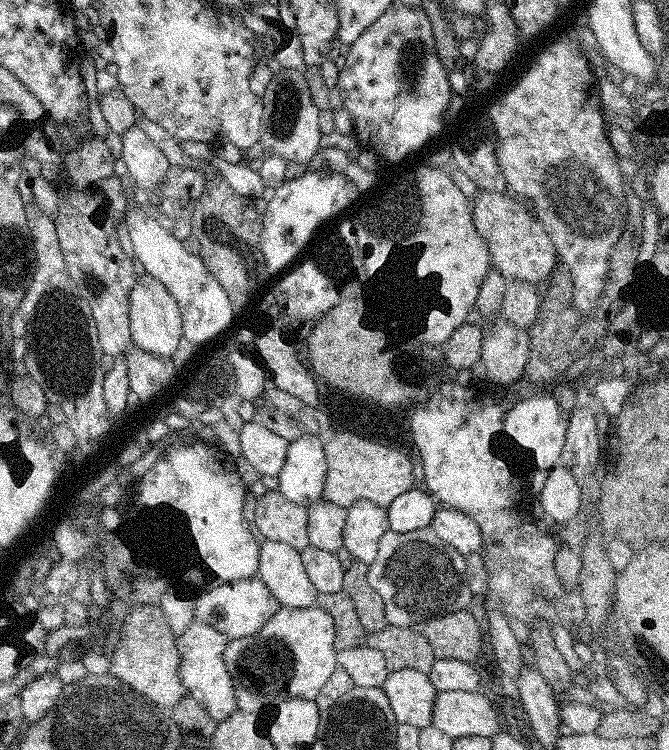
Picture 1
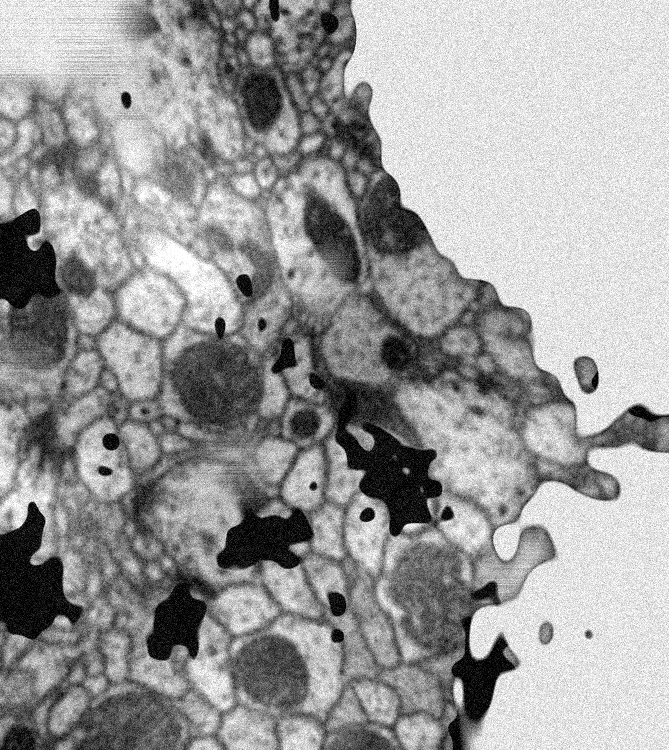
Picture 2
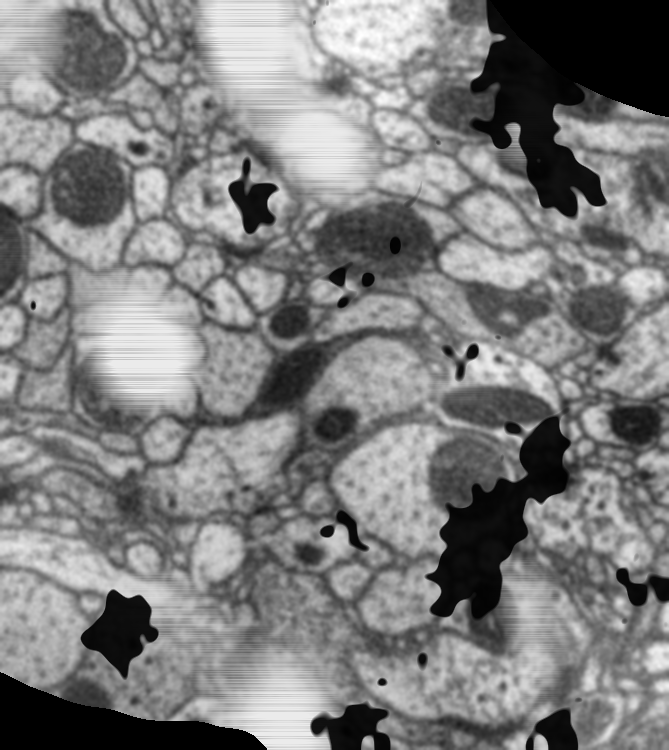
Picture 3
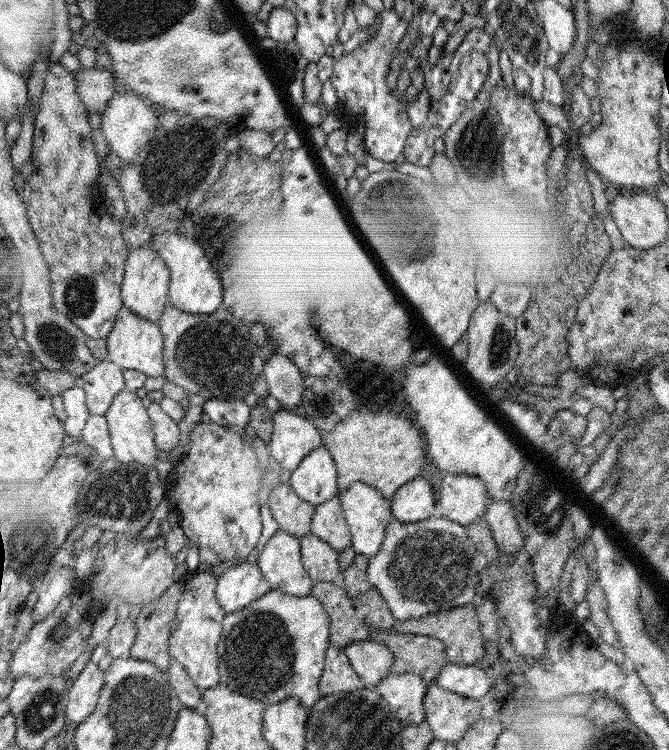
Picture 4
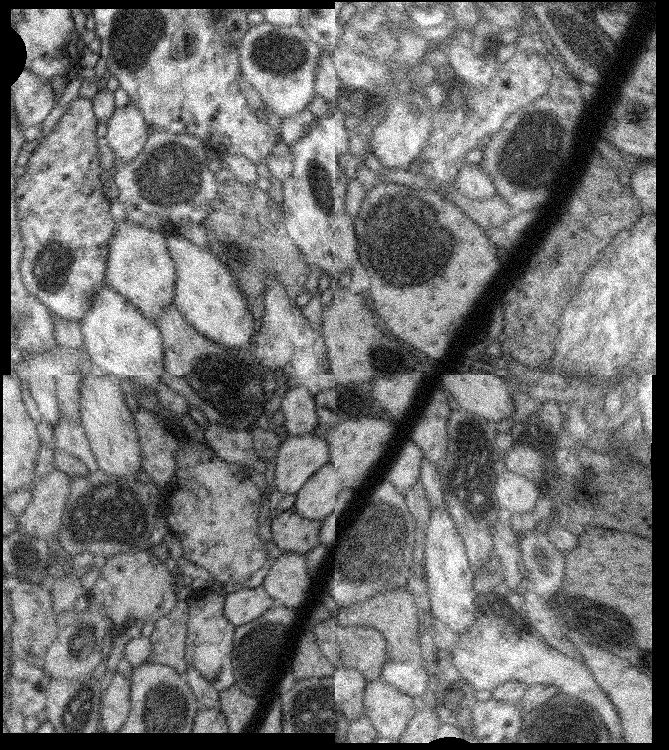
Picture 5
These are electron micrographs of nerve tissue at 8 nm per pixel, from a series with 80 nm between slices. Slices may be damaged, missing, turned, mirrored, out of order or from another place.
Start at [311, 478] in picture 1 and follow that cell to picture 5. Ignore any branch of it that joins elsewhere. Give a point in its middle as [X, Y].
[322, 494]

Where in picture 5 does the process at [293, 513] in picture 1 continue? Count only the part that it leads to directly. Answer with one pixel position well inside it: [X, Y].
[297, 535]

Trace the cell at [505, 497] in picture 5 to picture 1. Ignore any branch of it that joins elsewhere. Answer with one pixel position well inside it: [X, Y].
[561, 498]

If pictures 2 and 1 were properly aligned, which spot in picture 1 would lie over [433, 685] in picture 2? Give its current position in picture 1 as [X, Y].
[419, 642]

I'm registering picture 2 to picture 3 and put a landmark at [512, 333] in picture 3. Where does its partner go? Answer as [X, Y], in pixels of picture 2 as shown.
[259, 256]

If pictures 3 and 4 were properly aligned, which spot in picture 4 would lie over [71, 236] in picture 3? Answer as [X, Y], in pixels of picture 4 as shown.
[309, 654]

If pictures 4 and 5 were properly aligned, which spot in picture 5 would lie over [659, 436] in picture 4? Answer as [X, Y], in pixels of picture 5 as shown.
[630, 456]

